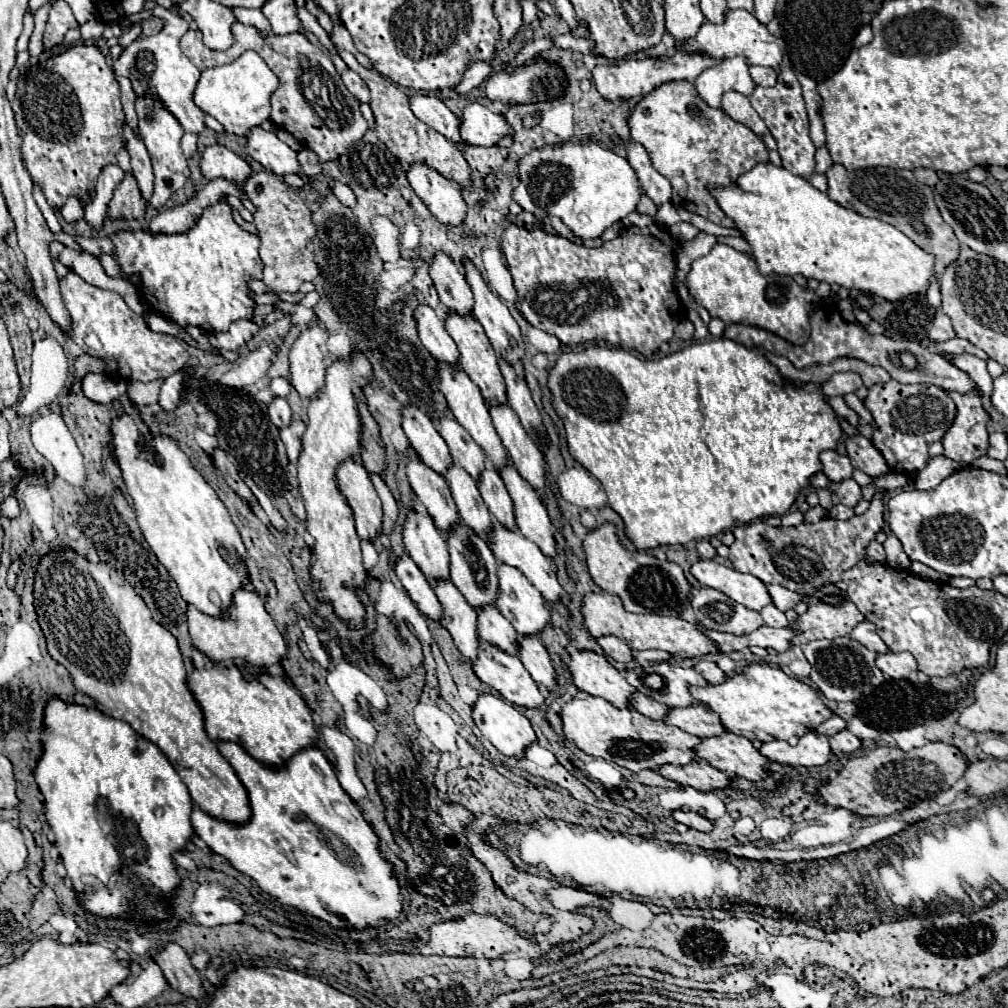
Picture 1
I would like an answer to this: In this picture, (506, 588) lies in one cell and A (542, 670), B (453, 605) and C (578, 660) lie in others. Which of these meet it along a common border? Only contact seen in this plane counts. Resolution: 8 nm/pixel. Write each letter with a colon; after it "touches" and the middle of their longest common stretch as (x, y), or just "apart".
A: touches (529, 634)
B: apart
C: apart

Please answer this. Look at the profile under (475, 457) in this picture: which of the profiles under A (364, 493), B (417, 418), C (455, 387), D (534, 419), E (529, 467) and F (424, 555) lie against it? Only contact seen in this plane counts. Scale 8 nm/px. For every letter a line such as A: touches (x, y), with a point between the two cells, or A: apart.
A: apart
B: touches (443, 439)
C: touches (469, 433)
D: apart
E: apart
F: apart

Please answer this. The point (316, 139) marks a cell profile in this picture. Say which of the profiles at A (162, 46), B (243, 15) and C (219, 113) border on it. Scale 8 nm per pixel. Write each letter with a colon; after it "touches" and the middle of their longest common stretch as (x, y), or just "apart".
A: touches (186, 55)
B: touches (254, 27)
C: touches (267, 67)

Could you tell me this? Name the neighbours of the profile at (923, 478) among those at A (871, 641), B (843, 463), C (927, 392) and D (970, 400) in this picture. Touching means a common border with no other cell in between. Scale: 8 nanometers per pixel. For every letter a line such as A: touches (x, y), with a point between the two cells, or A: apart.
A: apart
B: apart
C: touches (924, 467)
D: touches (952, 460)

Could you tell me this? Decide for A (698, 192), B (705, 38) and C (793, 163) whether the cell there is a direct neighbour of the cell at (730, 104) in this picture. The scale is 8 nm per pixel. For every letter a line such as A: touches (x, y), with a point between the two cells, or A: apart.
A: touches (739, 122)
B: apart
C: touches (757, 114)

